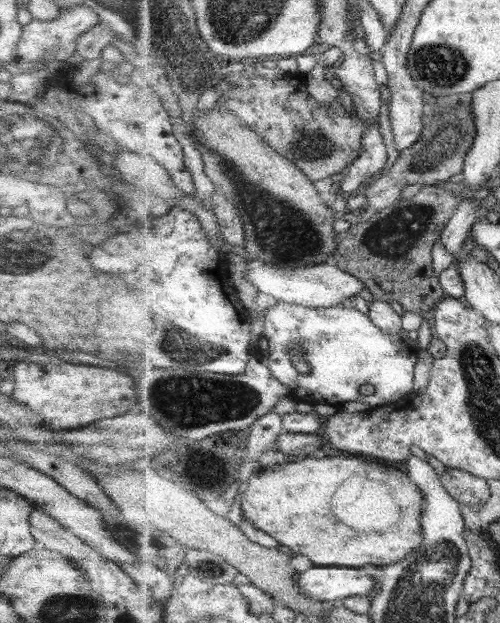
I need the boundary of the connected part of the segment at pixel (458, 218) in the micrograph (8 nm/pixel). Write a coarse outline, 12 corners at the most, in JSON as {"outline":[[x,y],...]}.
{"outline":[[476,197],[465,199],[442,232],[442,245],[452,255],[479,222]]}

